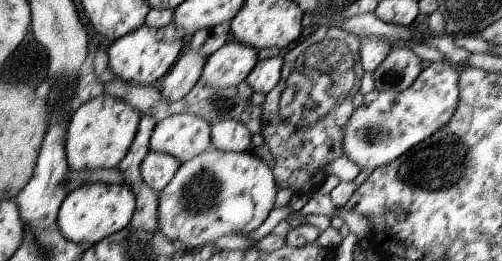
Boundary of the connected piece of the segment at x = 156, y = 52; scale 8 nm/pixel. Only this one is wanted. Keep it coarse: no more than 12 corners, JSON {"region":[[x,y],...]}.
{"region":[[140,26],[107,48],[112,72],[156,83],[184,52],[176,27]]}

